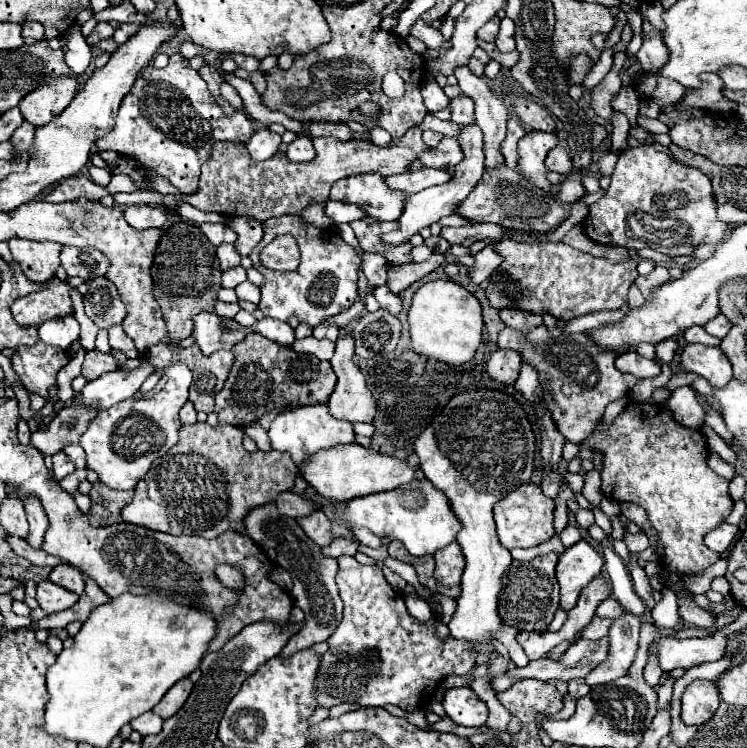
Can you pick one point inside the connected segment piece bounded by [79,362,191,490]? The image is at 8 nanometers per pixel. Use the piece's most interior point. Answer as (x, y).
(121, 443)

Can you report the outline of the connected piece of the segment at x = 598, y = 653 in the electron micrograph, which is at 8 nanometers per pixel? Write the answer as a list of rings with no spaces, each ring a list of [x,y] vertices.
[[[607,636],[597,642],[577,638],[563,652],[563,656],[559,660],[541,658],[541,660],[529,662],[529,666],[525,666],[525,668],[513,668],[507,674],[495,676],[492,679],[493,688],[505,690],[523,678],[537,678],[537,680],[545,680],[545,682],[547,680],[569,682],[573,678],[585,678],[605,658],[607,658]]]

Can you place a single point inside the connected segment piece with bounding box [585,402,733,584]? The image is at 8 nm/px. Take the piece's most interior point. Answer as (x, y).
(649, 459)

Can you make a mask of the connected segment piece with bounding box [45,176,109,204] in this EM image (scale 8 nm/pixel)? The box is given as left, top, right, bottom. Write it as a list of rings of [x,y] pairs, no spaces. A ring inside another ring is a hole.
[[[73,176],[73,178],[67,178],[67,180],[59,182],[55,186],[55,190],[45,196],[45,201],[57,204],[59,202],[77,200],[81,196],[87,196],[91,200],[101,200],[105,194],[109,194],[107,188],[87,180],[87,176]]]

